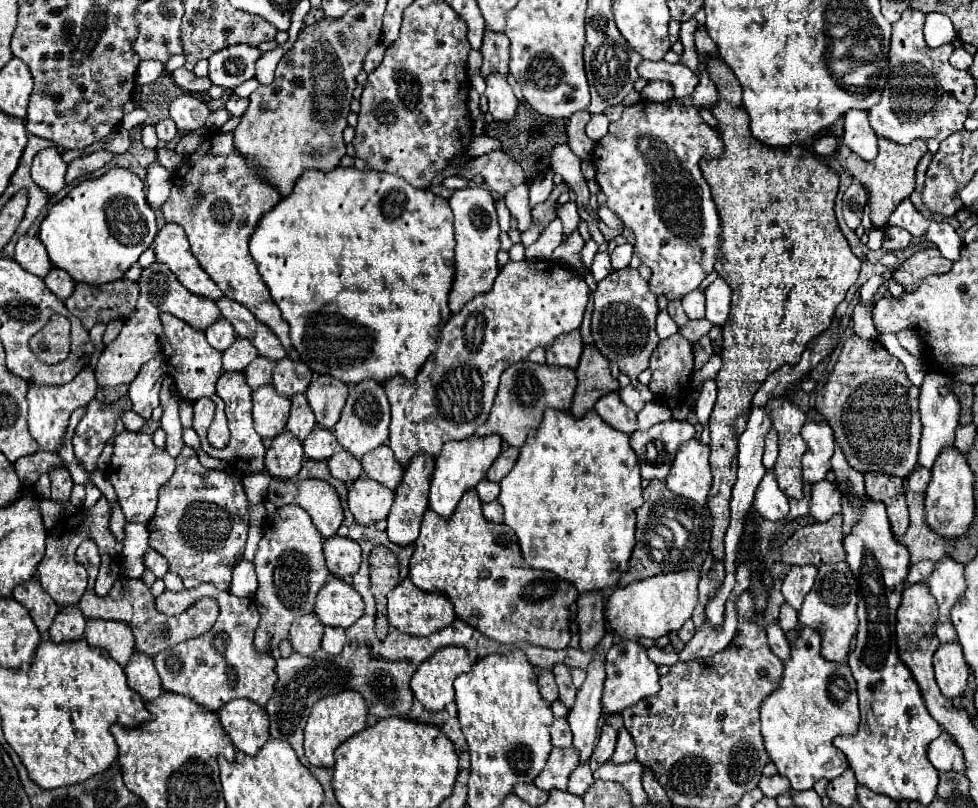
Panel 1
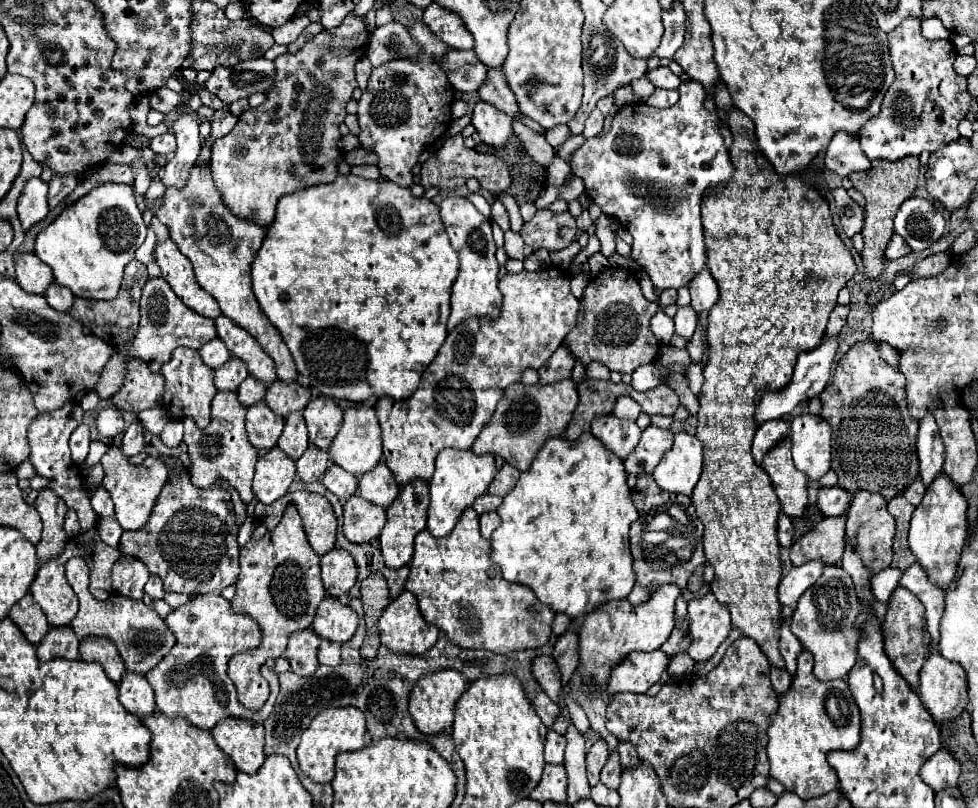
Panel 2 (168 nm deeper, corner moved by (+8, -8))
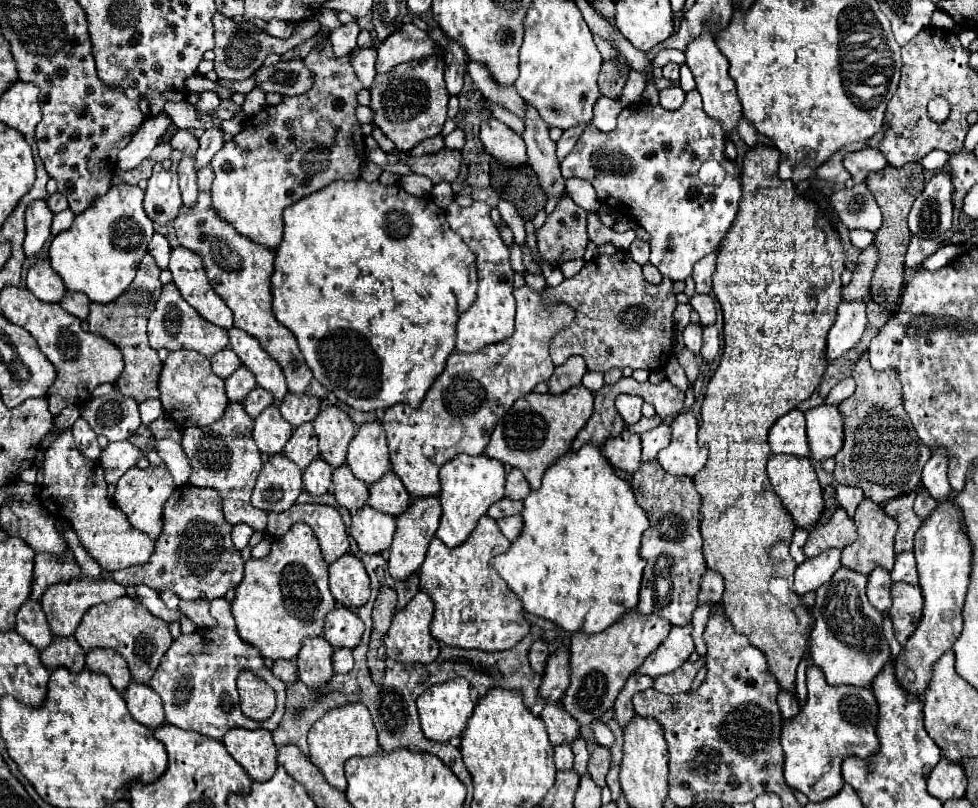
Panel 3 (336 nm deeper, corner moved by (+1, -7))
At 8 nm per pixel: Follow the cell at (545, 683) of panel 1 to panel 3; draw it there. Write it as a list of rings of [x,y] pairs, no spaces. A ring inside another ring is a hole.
[[[548,703],[540,719],[546,723],[552,745],[558,745],[558,743],[572,745],[580,737],[580,727],[576,719],[572,715],[566,715],[566,711],[562,711],[562,707],[556,703]]]

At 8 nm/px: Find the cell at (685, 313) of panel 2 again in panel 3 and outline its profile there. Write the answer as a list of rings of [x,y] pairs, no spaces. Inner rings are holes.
[[[688,325],[688,327],[682,331],[682,335],[684,335],[684,345],[686,345],[694,355],[698,355],[698,353],[700,353],[700,347],[702,347],[702,329],[700,329],[700,325]]]

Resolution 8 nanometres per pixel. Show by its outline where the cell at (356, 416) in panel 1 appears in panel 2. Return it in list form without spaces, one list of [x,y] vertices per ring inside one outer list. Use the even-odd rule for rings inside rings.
[[[363,402],[353,404],[351,408],[345,410],[341,430],[337,432],[337,436],[335,436],[335,440],[329,448],[329,456],[333,458],[335,464],[345,468],[347,472],[351,472],[355,476],[363,476],[365,472],[369,472],[381,460],[381,454],[383,454],[381,452],[381,428],[379,428],[375,408],[371,408]]]

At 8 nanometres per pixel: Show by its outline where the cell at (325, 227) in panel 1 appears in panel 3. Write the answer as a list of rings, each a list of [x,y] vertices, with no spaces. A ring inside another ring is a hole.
[[[364,179],[356,181],[334,181],[322,191],[300,199],[298,203],[286,207],[284,211],[284,237],[280,247],[276,249],[274,275],[272,275],[272,295],[274,295],[274,317],[288,327],[298,339],[298,347],[312,369],[314,377],[332,391],[340,401],[358,409],[358,411],[378,411],[388,409],[396,403],[406,403],[410,407],[418,407],[442,373],[446,359],[452,355],[456,347],[456,323],[458,317],[474,303],[478,289],[478,273],[476,273],[476,257],[470,247],[462,241],[462,237],[450,229],[446,221],[446,211],[434,203],[432,197],[414,197],[406,193],[398,183],[382,185],[378,181],[366,183]]]

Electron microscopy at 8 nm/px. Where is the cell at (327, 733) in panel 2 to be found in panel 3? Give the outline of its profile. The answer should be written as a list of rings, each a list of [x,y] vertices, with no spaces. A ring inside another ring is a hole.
[[[348,703],[338,709],[330,709],[322,719],[314,723],[308,733],[310,745],[310,761],[322,771],[326,781],[340,791],[346,791],[346,777],[344,777],[344,763],[354,757],[366,757],[378,753],[378,737],[376,727],[370,719],[368,709],[362,703]]]

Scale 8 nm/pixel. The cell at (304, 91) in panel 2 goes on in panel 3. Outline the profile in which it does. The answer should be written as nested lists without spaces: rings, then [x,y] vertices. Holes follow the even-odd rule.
[[[326,41],[324,49],[312,49],[304,63],[316,75],[314,87],[298,97],[284,97],[280,105],[266,107],[258,115],[246,119],[244,129],[232,141],[224,143],[224,147],[210,161],[210,167],[214,171],[214,181],[210,189],[212,209],[240,235],[268,249],[276,249],[280,245],[284,225],[282,211],[286,207],[300,201],[302,197],[324,189],[332,181],[358,179],[360,165],[364,161],[364,135],[360,129],[360,121],[356,119],[356,95],[362,91],[362,83],[348,63],[348,55],[340,59],[334,57],[332,45],[330,41]]]

